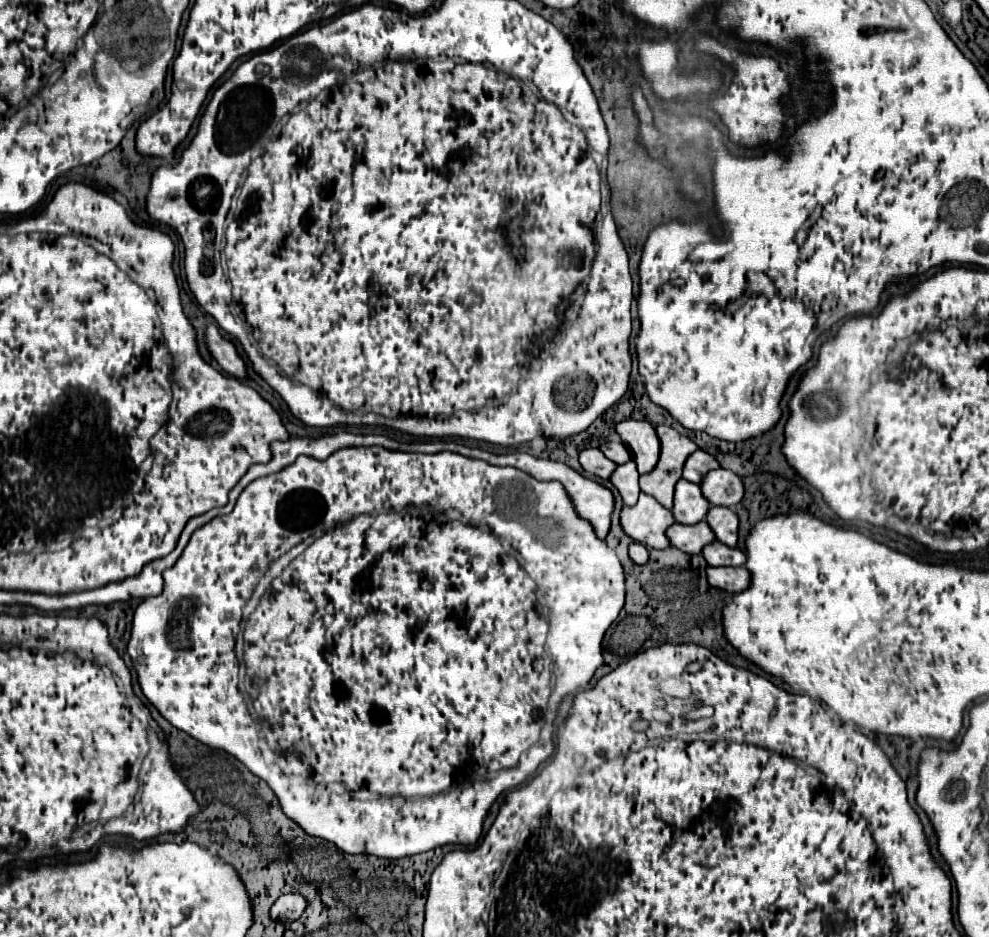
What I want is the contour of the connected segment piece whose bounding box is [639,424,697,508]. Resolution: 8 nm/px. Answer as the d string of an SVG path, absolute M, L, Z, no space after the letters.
M665 424L655 426L655 432L661 442L661 456L651 472L639 476L639 488L641 492L649 492L649 496L653 496L661 506L671 508L673 488L681 478L681 468L697 450L697 444Z

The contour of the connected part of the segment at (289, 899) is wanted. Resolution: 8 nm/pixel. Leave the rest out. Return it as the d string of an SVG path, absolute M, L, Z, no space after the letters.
M289 892L279 896L279 900L271 906L271 916L279 918L279 920L287 920L287 918L301 918L301 914L305 912L307 904L305 904L305 896L299 892Z

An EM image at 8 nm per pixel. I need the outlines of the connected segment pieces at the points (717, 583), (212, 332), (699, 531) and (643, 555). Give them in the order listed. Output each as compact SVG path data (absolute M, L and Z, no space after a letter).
M707 566L707 580L711 586L727 590L727 592L741 592L749 586L749 572L745 568L731 568L731 566Z
M207 322L207 326L205 326L205 342L207 342L207 350L209 350L211 358L215 358L217 364L229 376L235 376L239 380L247 378L245 364L243 364L239 352L235 350L233 342L227 336L223 336L221 330L213 322Z
M697 522L693 526L687 526L687 524L671 524L667 528L667 538L669 542L679 548L681 552L687 552L687 554L699 554L701 548L709 542L715 540L711 528L707 522Z
M631 544L629 546L629 558L635 562L635 564L645 564L647 560L649 560L649 552L647 552L647 548L645 546L641 546L641 544Z

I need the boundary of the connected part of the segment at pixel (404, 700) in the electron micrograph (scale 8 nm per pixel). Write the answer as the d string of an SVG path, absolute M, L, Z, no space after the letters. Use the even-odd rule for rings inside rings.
M369 446L369 448L343 448L343 450L337 450L337 452L335 452L335 454L331 454L331 456L329 456L329 458L327 458L327 460L323 460L323 462L317 462L317 460L313 460L313 458L307 458L307 456L305 456L305 458L303 458L303 456L299 456L299 458L297 458L297 460L295 460L295 462L293 462L293 464L291 464L291 466L287 466L287 468L283 468L283 470L281 470L281 472L277 472L277 474L269 474L269 476L267 476L267 478L259 478L259 480L255 480L255 482L253 482L253 484L249 484L249 486L247 486L247 488L245 488L245 490L243 490L243 492L241 492L241 496L239 496L239 500L237 500L237 504L235 504L235 508L233 508L233 512L231 512L231 514L227 514L227 516L217 516L217 518L213 518L213 520L211 520L211 522L209 522L209 524L205 524L205 526L203 526L203 528L201 528L201 530L197 530L197 532L193 532L193 536L191 536L191 540L189 540L189 544L187 544L187 548L185 548L185 550L183 550L183 554L181 554L181 558L179 558L179 560L177 560L177 562L175 562L175 566L171 566L171 568L169 568L169 570L165 570L165 572L163 572L163 580L165 580L165 586L163 586L163 592L161 592L161 594L159 594L159 596L155 596L155 598L145 598L145 600L143 600L143 602L141 602L141 604L139 604L139 606L137 606L137 610L135 610L135 618L133 618L133 630L131 630L131 640L129 640L129 646L127 646L127 650L129 650L129 654L131 654L131 658L133 658L133 664L135 664L135 670L137 670L137 676L139 676L139 686L141 686L141 690L143 690L143 694L145 694L145 696L147 696L147 700L149 700L149 702L151 702L151 704L153 704L153 706L155 706L155 708L157 708L157 710L159 710L159 712L161 712L161 714L163 714L163 716L165 716L165 718L167 718L167 720L169 720L169 722L171 722L171 724L173 724L173 726L175 726L175 728L179 728L179 730L183 730L183 732L189 732L189 734L191 734L191 736L193 736L193 738L195 738L195 740L199 740L199 742L203 742L203 744L209 744L209 746L213 746L213 748L221 748L221 750L225 750L225 752L229 752L229 754L231 754L231 756L235 756L235 758L237 758L237 760L241 760L241 762L243 762L243 764L245 764L245 766L247 766L247 768L249 768L249 770L251 770L251 772L253 772L253 774L255 774L255 776L259 776L259 778L261 778L261 780L265 780L265 782L267 782L267 784L269 784L269 788L271 788L271 790L273 790L273 792L275 792L275 796L277 796L277 798L279 798L279 802L281 802L281 806L283 806L283 812L285 812L285 814L287 814L287 816L289 816L289 818L291 818L291 820L295 820L295 822L297 822L297 824L301 824L301 828L303 828L303 830L305 830L305 832L307 832L307 834L311 834L311 836L319 836L319 838L323 838L323 840L329 840L329 842L333 842L333 844L335 844L335 846L337 846L337 848L341 848L341 850L343 850L343 852L349 852L349 854L361 854L361 852L367 852L367 854L373 854L373 856L381 856L381 858L403 858L403 856L413 856L413 854L421 854L421 852L427 852L427 850L433 850L433 848L437 848L437 846L443 846L443 844L465 844L465 846L467 846L467 844L475 844L475 842L477 842L477 838L479 838L479 836L481 836L481 828L483 828L483 820L485 820L485 816L487 816L487 812L489 812L489 808L491 808L491 804L493 804L493 802L495 802L495 798L497 798L497 796L499 796L499 794L501 794L501 792L505 792L505 790L507 790L507 788L513 788L513 786L517 786L517 784L521 784L521 782L523 782L523 780L525 780L525 778L527 778L527 776L529 776L529 774L533 774L533 772L535 772L535 770L537 770L537 766L539 766L539 764L543 764L543 762L545 762L545 760L547 760L547 758L549 758L549 756L551 756L551 752L553 752L553 744L554 744L554 742L553 742L553 736L554 736L554 733L555 733L555 730L554 730L554 729L542 729L542 730L541 730L541 726L543 726L543 710L547 710L547 706L556 706L556 707L555 707L555 708L558 708L558 707L559 707L559 706L560 706L560 705L561 705L561 703L562 703L562 701L563 701L563 699L564 699L564 697L565 697L565 694L569 694L569 692L573 692L573 694L575 694L575 692L579 692L579 690L583 690L583 688L585 688L585 686L587 686L587 684L589 684L589 680L591 680L591 676L593 676L593 672L595 672L595 670L597 670L597 668L599 668L599 666L601 666L601 664L603 664L603 646L601 646L601 642L603 642L603 636L605 636L605 632L607 632L607 628L609 628L609 626L611 626L611 624L613 624L613 622L615 622L615 620L617 620L617 618L619 618L619 612L621 612L621 608L623 608L623 604L625 604L625 576L623 576L623 568L621 568L621 562L619 562L619 560L617 560L617 554L615 554L615 552L613 552L613 550L611 550L611 548L609 548L609 546L607 546L607 544L605 544L605 540L599 540L599 538L597 538L597 536L593 536L593 528L589 528L589 524L585 524L585 520L581 520L581 518L579 518L579 516L577 516L577 512L573 512L573 504L571 504L571 500L569 500L569 498L567 498L567 496L565 496L565 492L563 492L563 486L561 486L561 484L559 484L559 482L537 482L537 480L535 480L535 478L531 478L531 476L529 476L529 474L525 474L525 472L521 472L521 470L517 470L517 468L497 468L497 466L491 466L491 464L485 464L485 462L483 462L483 460L469 460L469 458L463 458L463 456L457 456L457 454L453 454L453 452L439 452L439 454L405 454L405 452L393 452L393 450L385 450L385 448L381 448L381 446ZM453 508L457 508L457 512L461 512L461 516L465 516L465 520L469 520L469 524L479 524L479 528L475 528L475 526L469 526L469 524L465 524L465 520L459 520L459 518L457 518L457 520L453 520L453 518L447 518L447 516L445 516L445 512L447 512L447 510L453 510ZM317 532L323 532L323 536L321 536L321 538L317 538L317 540L315 540L315 536L314 536L314 534L317 534ZM441 536L445 536L445 538L447 538L447 540L445 540L445 544L447 544L447 548L445 548L445 544L435 544L435 540L443 540L443 538L441 538ZM497 538L503 538L503 540L507 540L507 542L509 542L509 544L511 544L511 548L513 548L513 550L514 550L514 555L512 555L512 554L509 554L509 553L507 553L507 552L505 552L505 551L504 551L504 550L503 550L503 547L502 547L502 545L501 545L501 543L500 543L500 541L499 541L499 540L497 540ZM278 576L279 576L279 578L277 578L277 580L275 580L275 582L273 582L273 586L271 586L271 590L269 590L269 594L267 594L267 596L265 596L265 598L263 598L263 600L261 600L261 604L259 604L259 602L260 602L260 599L261 599L261 598L262 598L262 597L263 597L263 596L264 596L264 595L265 595L265 593L266 593L266 592L267 592L267 591L268 591L268 589L269 589L269 586L270 586L270 584L271 584L271 582L272 582L272 581L273 581L273 580L274 580L274 579L275 579L275 578L276 578L276 577L278 577ZM533 580L535 580L535 584L537 584L537 586L539 586L539 590L541 590L541 594L543 594L543 598L545 598L545 608L549 608L549 612L547 612L547 618L549 618L549 640L547 640L547 642L545 642L545 636L547 636L547 624L545 624L545 616L543 616L543 614L541 614L541 612L539 612L539 606L537 606L537 598L535 598L535 590L537 590L537 586L535 586L535 584L533 584ZM241 610L243 610L243 618L248 618L248 617L249 617L249 616L250 616L250 615L251 615L251 618L249 618L249 654L247 654L247 656L245 656L245 668L247 668L247 674L245 674L245 668L244 668L244 665L241 665L241 664L240 664L240 665L239 665L239 660L237 660L237 655L238 655L238 657L239 657L239 658L241 658L241 659L242 659L242 658L243 658L243 656L244 656L244 652L245 652L245 651L244 651L244 641L236 641L236 645L235 645L235 638L237 638L237 634L239 634L239 622L241 622ZM551 660L553 660L553 664L555 664L555 681L551 681L551 679L550 679L550 678L551 678ZM244 675L245 675L245 692L247 692L247 696L249 696L249 698L251 698L251 700L253 700L253 708L255 708L255 712L257 712L257 714L259 714L259 716L261 716L261 718L263 718L263 720L267 720L267 724L269 724L269 728L265 728L265 740L263 740L263 738L261 738L261 736L259 736L259 730L257 730L257 724L255 724L255 720L253 720L253 716L251 716L251 710L249 710L249 704L251 704L251 700L249 700L249 698L247 698L247 696L245 696L245 692L243 692L243 690L241 690L241 688L239 688L239 676L240 676L240 679L241 679L241 680L242 680L242 679L243 679L243 678L244 678ZM463 778L465 778L465 780L469 780L469 782L471 782L471 786L463 786Z

